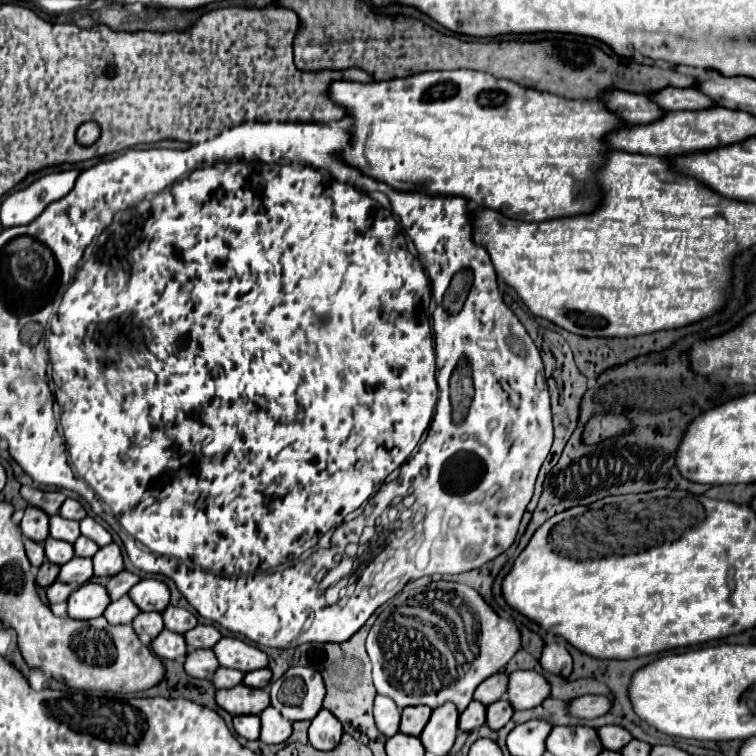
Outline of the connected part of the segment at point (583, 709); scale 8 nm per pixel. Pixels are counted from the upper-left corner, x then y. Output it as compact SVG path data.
M580 696L570 702L570 714L578 718L598 718L608 714L612 708L612 700L606 696Z

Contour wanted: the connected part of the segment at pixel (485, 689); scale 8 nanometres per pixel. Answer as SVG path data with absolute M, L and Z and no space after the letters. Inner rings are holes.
M498 672L494 676L490 676L488 680L484 680L478 688L476 688L476 696L474 700L480 700L482 704L492 704L496 700L500 700L508 690L508 674L506 672Z

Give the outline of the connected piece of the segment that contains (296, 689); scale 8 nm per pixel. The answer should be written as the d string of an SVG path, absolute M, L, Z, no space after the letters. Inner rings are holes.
M292 666L282 678L270 684L272 706L292 722L312 720L322 710L324 694L322 674L304 666Z

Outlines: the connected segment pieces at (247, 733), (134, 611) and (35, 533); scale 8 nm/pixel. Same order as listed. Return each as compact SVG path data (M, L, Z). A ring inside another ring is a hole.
M234 716L234 730L246 740L258 740L260 718L258 716Z
M122 596L120 600L112 602L112 604L106 608L104 618L106 618L110 624L118 626L118 624L132 624L132 620L134 620L138 614L140 614L140 608L138 608L128 596Z
M28 506L20 522L22 534L34 542L44 542L48 538L48 514L40 508Z

